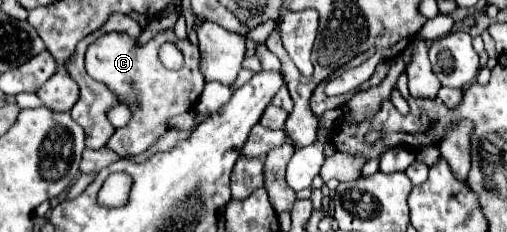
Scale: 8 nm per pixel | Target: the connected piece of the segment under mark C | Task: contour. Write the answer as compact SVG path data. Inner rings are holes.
M173 29L157 33L151 41L143 45L139 43L137 37L127 37L127 33L119 33L119 37L109 37L109 33L105 33L97 41L93 41L87 49L85 55L87 73L93 79L105 83L119 97L119 101L131 109L131 121L125 127L115 129L111 141L107 141L105 145L107 149L119 153L121 157L143 155L147 149L151 149L169 131L169 119L191 111L203 91L205 81L199 71L197 45L193 45L189 39L181 39L185 65L181 71L169 71L157 57L157 51L165 41L179 43Z

